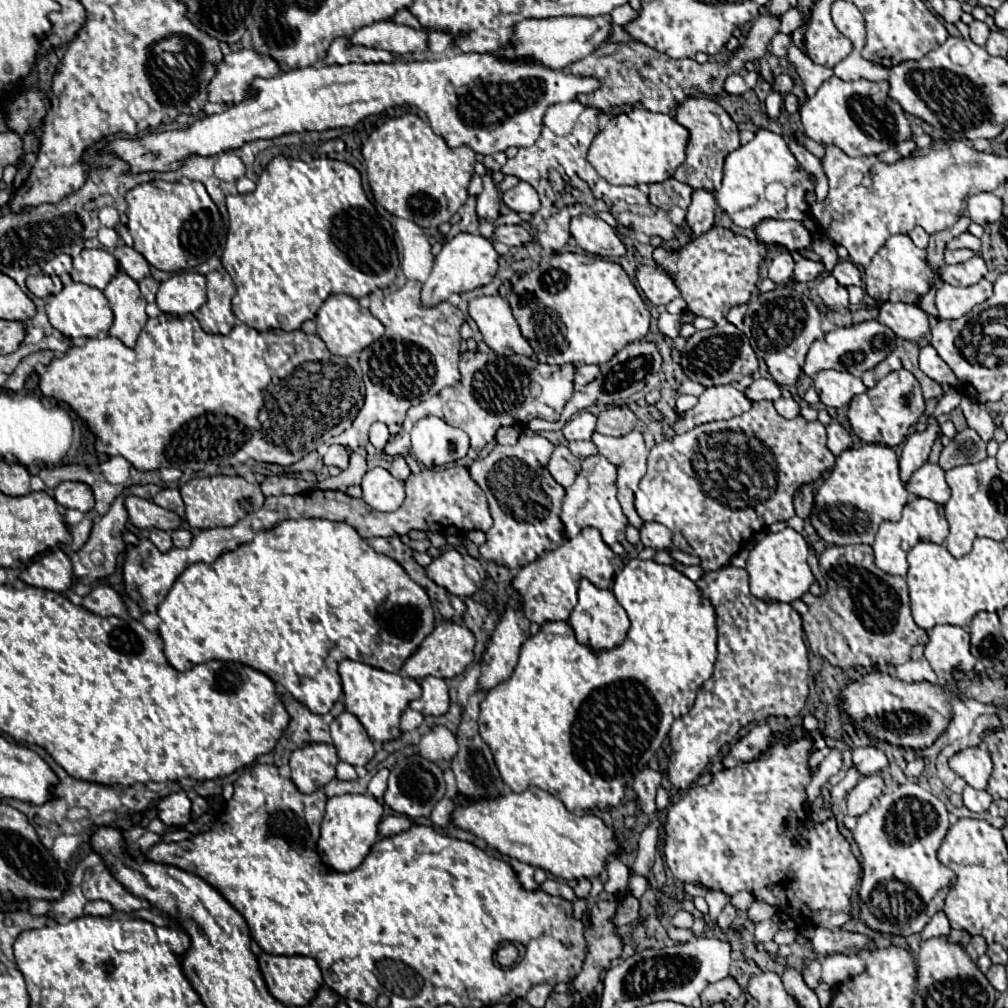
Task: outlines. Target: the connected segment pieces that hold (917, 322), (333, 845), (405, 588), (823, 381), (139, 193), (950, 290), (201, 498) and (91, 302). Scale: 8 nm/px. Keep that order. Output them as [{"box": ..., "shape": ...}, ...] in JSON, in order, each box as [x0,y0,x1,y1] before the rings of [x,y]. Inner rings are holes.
[{"box":[880,302,928,342],"shape":[[[884,302],[880,306],[880,322],[898,338],[918,342],[928,332],[928,314],[916,304]]]},{"box":[318,794,384,872],"shape":[[[344,794],[330,798],[326,804],[326,814],[322,820],[322,830],[318,840],[318,850],[322,854],[322,860],[338,872],[350,872],[358,868],[378,838],[378,824],[382,816],[384,808],[372,796]]]},{"box":[158,520,436,714],"shape":[[[284,520],[282,524],[278,524],[272,530],[260,532],[252,544],[242,544],[238,550],[234,552],[226,552],[224,556],[220,556],[214,564],[202,564],[196,562],[192,566],[188,566],[178,580],[174,582],[172,590],[168,592],[168,596],[164,598],[164,602],[158,606],[158,616],[160,616],[160,636],[164,640],[164,654],[168,658],[168,662],[184,672],[196,664],[208,662],[208,660],[222,660],[222,662],[240,662],[246,666],[252,666],[254,670],[266,674],[272,682],[282,684],[286,688],[288,694],[292,694],[302,706],[306,706],[312,714],[328,714],[330,708],[334,706],[334,702],[340,698],[342,694],[342,682],[338,676],[338,664],[342,660],[356,660],[356,662],[364,662],[368,666],[386,670],[386,672],[400,672],[404,662],[422,646],[424,638],[436,628],[436,620],[434,620],[434,612],[432,612],[432,604],[428,594],[424,592],[422,586],[418,586],[408,574],[406,570],[392,560],[386,554],[378,554],[364,538],[358,536],[358,532],[348,526],[346,522],[330,522],[330,520]]]},{"box":[814,370,868,408],"shape":[[[834,370],[818,372],[814,376],[814,388],[822,404],[828,408],[844,408],[850,404],[850,400],[856,394],[862,394],[868,390],[862,384],[862,380],[852,376],[850,372],[834,372]]]},{"box":[126,182,224,270],"shape":[[[144,182],[128,190],[126,202],[128,230],[134,238],[134,250],[140,252],[158,270],[192,270],[206,262],[220,246],[224,224],[216,204],[200,182]]]},{"box":[936,278,992,320],"shape":[[[986,278],[968,288],[956,288],[944,284],[936,294],[938,318],[952,318],[952,320],[960,318],[968,314],[974,306],[986,302],[990,296],[992,296],[992,284]]]},{"box":[180,476,264,530],"shape":[[[212,476],[194,478],[180,486],[182,500],[186,504],[186,522],[194,530],[210,530],[218,526],[234,526],[238,520],[256,512],[264,504],[264,494],[258,484],[250,484],[240,476]]]},{"box":[46,282,114,338],"shape":[[[72,282],[68,286],[62,288],[62,292],[48,296],[46,300],[46,312],[48,312],[48,320],[50,324],[60,330],[66,338],[96,338],[104,332],[110,330],[110,324],[114,320],[112,308],[106,300],[106,296],[92,286],[80,284],[80,282]]]}]

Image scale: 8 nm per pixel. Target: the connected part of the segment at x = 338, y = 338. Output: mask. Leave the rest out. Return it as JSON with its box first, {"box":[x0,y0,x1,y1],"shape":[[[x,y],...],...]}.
{"box":[314,294,384,356],"shape":[[[348,294],[330,296],[318,310],[318,316],[314,322],[318,326],[318,336],[326,342],[328,350],[338,356],[360,354],[364,348],[374,344],[374,340],[378,340],[384,334],[382,322],[376,316],[372,316],[372,312],[368,308],[362,308],[356,298],[352,298]]]}

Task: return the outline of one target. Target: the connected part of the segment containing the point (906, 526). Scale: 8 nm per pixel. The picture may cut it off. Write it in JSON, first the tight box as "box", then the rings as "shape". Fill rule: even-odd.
{"box":[874,498,948,576],"shape":[[[910,498],[904,506],[902,518],[898,522],[884,522],[874,540],[874,558],[876,566],[888,574],[906,576],[908,572],[907,552],[911,546],[920,541],[930,541],[934,544],[944,544],[948,536],[948,520],[944,516],[944,506],[936,504],[928,498]]]}

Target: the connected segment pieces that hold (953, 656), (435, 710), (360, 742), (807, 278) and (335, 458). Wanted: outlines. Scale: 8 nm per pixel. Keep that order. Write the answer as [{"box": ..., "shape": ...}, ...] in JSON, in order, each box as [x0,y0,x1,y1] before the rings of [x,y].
[{"box":[924,624,976,674],"shape":[[[948,624],[928,632],[924,656],[938,674],[950,674],[954,670],[970,672],[976,664],[976,658],[970,652],[970,632]]]},{"box":[410,676,450,716],"shape":[[[426,676],[422,682],[422,696],[410,704],[412,710],[422,712],[424,716],[442,716],[450,708],[450,696],[448,696],[448,686],[442,678]]]},{"box":[330,712,374,766],"shape":[[[342,712],[330,724],[330,732],[338,750],[338,758],[342,762],[348,762],[352,766],[366,766],[372,760],[374,746],[356,716]]]},{"box":[794,258,824,282],"shape":[[[800,258],[794,268],[794,280],[796,282],[812,282],[818,278],[818,274],[822,270],[824,270],[824,264],[808,260],[808,258]]]},{"box":[324,444,348,468],"shape":[[[334,444],[328,448],[328,452],[324,454],[324,464],[326,466],[338,466],[338,468],[346,468],[348,464],[348,452],[346,448]]]}]

